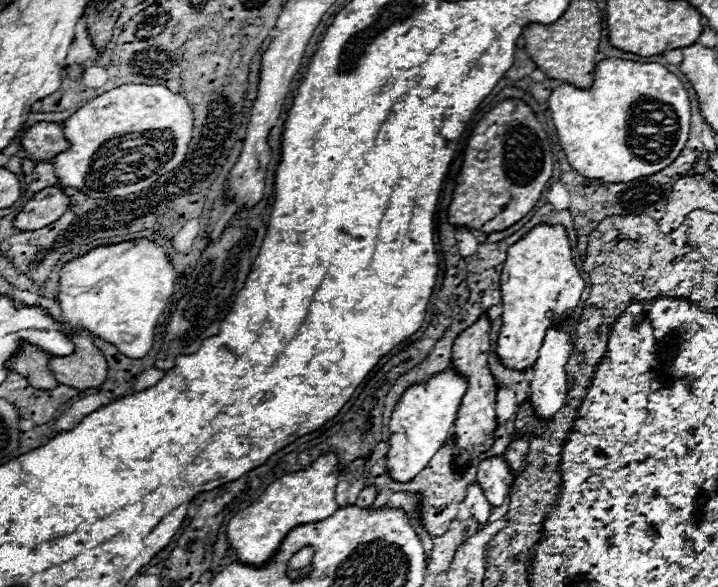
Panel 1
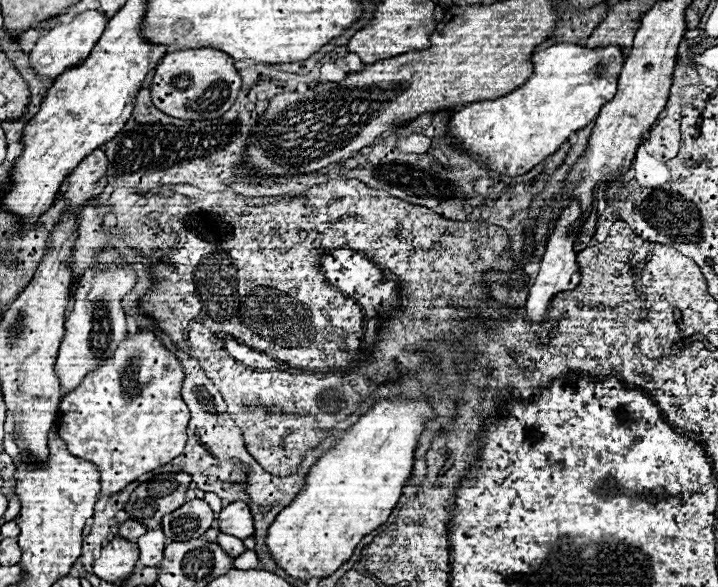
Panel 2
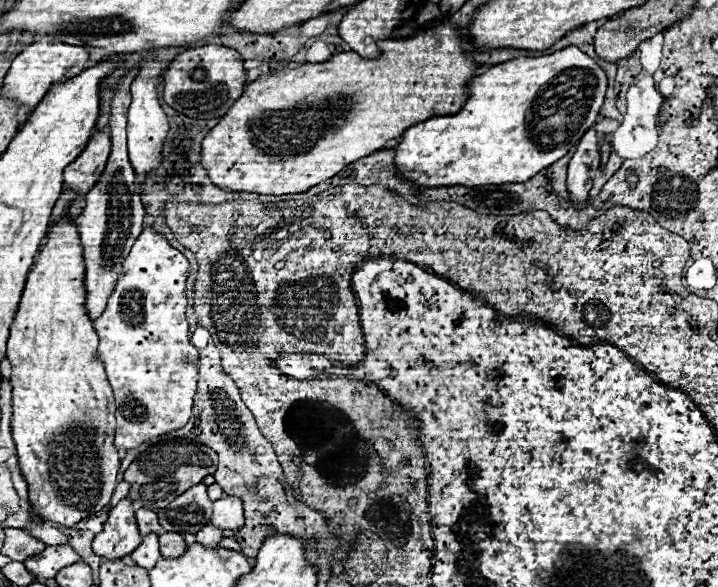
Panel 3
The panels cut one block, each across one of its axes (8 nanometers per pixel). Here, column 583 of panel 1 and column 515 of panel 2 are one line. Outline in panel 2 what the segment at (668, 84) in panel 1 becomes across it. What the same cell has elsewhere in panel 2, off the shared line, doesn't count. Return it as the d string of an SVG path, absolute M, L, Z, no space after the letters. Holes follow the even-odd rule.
M562 42L536 52L532 64L534 74L522 86L506 96L468 104L450 120L450 138L476 154L488 166L490 176L528 172L542 158L554 154L572 132L590 124L600 108L614 98L624 58L616 44L590 50Z

